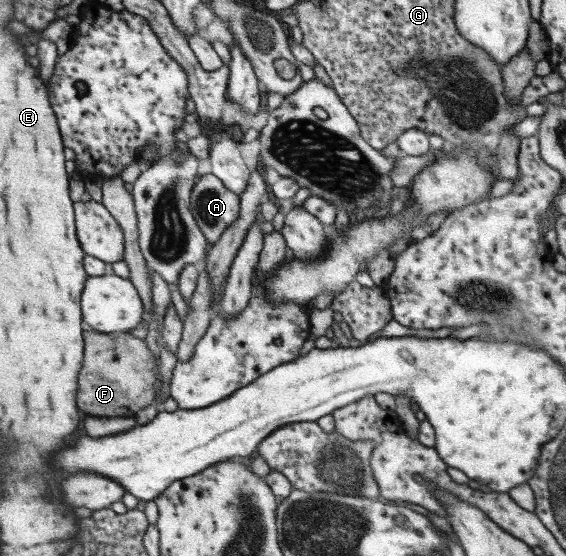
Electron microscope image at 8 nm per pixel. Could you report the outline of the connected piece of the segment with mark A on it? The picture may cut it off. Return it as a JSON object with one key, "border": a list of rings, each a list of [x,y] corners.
{"border":[[[213,173],[198,177],[197,184],[193,186],[193,192],[191,192],[191,212],[195,215],[195,218],[203,229],[209,243],[215,244],[224,235],[225,229],[230,227],[237,219],[240,218],[240,210],[240,196],[236,192],[233,192],[221,180],[221,177],[215,176]]]}

